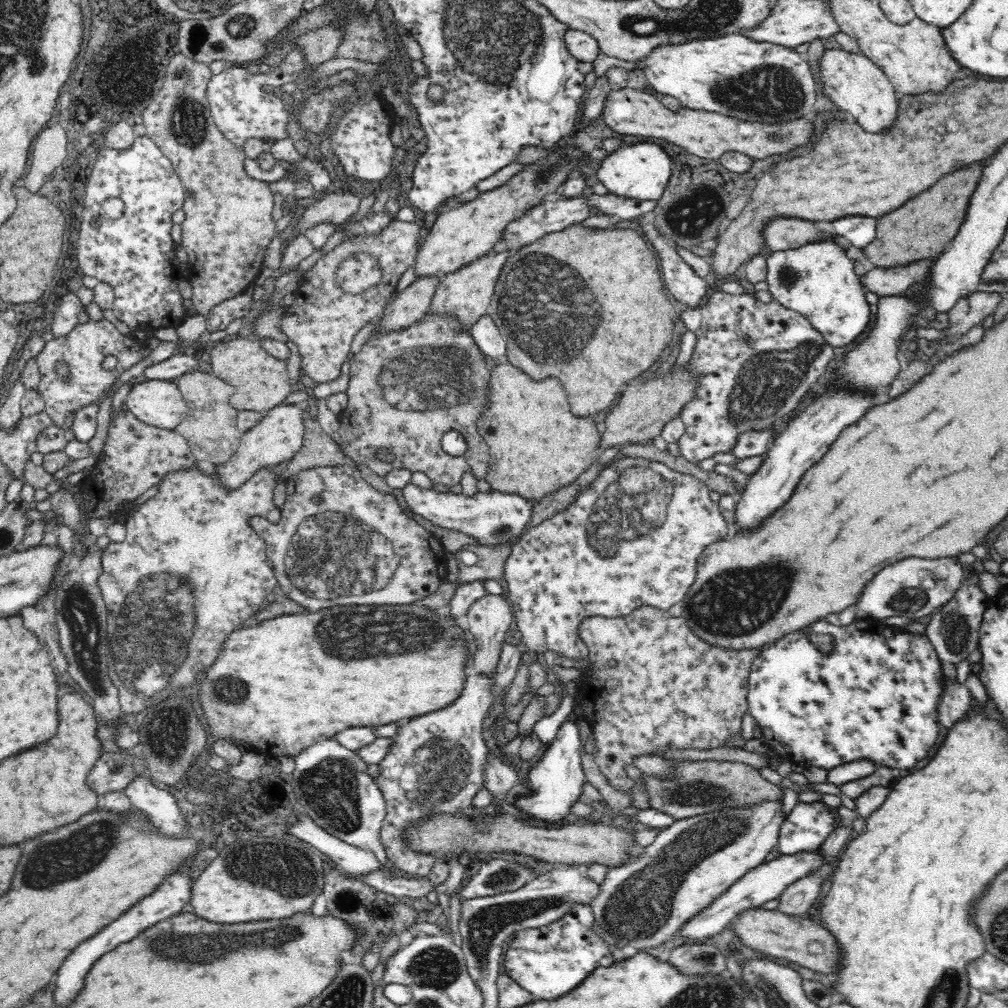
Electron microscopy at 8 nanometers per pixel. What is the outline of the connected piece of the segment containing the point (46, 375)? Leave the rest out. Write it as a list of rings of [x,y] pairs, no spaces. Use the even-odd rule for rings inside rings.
[[[104,317],[102,320],[96,320],[96,322],[90,320],[85,324],[78,324],[68,334],[59,338],[53,337],[48,342],[45,342],[44,348],[36,356],[36,364],[38,364],[40,376],[40,383],[36,391],[45,402],[45,411],[52,417],[53,424],[59,427],[64,426],[66,424],[66,418],[70,414],[74,415],[76,411],[84,408],[84,406],[101,401],[107,394],[106,390],[114,384],[114,381],[119,378],[124,370],[128,370],[132,366],[136,366],[138,362],[144,362],[144,360],[148,360],[152,356],[150,350],[146,348],[146,344],[146,340],[137,338],[133,334],[121,334],[114,324],[104,319]],[[106,355],[116,356],[116,360],[118,360],[117,366],[112,370],[106,370],[102,367],[102,360],[106,358]],[[58,361],[66,361],[70,365],[71,378],[68,381],[66,379],[60,379],[60,376],[55,373],[53,366]]]

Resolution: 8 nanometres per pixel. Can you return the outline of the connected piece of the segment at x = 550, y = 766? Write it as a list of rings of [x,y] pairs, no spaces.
[[[568,715],[559,725],[555,739],[548,745],[542,758],[532,767],[527,776],[526,788],[528,793],[520,795],[516,802],[520,804],[520,810],[530,812],[534,818],[542,820],[562,820],[568,812],[568,806],[578,802],[582,794],[582,785],[585,782],[585,774],[581,765],[582,740],[580,740],[580,724],[576,719],[570,719]]]

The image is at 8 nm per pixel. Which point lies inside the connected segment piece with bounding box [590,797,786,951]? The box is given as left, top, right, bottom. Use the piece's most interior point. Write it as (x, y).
(694, 859)

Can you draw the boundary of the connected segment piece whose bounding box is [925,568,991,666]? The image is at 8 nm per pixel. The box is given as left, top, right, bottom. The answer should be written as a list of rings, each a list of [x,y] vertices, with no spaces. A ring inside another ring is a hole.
[[[984,571],[970,572],[970,576],[964,579],[960,589],[954,594],[952,600],[941,604],[932,613],[930,623],[925,628],[925,636],[937,652],[939,660],[959,665],[964,664],[966,658],[979,646],[979,631],[983,624],[984,613],[988,610],[991,599],[980,586],[980,574]]]

